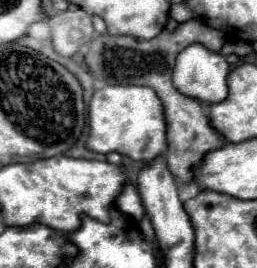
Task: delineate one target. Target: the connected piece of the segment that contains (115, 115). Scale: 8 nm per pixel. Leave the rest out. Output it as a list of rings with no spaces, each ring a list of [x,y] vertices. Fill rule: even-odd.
[[[106,85],[98,89],[88,107],[90,135],[88,149],[96,153],[120,153],[134,161],[150,163],[156,155],[164,155],[164,105],[150,87],[140,85]]]

